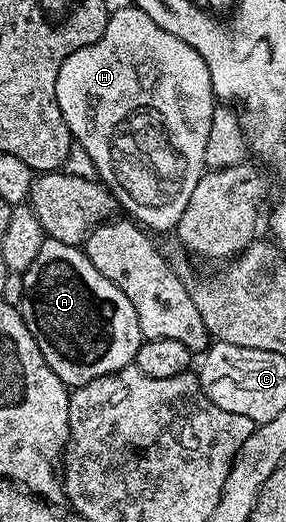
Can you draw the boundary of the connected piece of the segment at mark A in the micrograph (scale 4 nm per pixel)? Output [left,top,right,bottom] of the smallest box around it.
[21,238,145,388]

